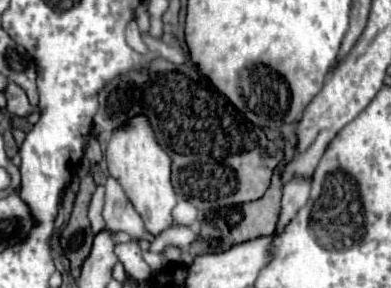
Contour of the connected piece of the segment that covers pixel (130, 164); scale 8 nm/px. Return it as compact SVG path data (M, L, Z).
M134 117L120 131L114 131L106 149L108 171L122 185L136 213L144 219L144 227L150 235L160 235L174 225L172 209L176 207L176 193L170 183L170 157L156 143L154 131L146 117Z

